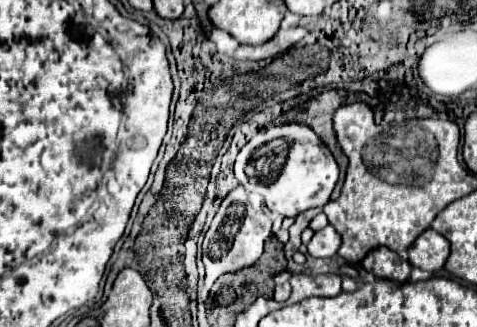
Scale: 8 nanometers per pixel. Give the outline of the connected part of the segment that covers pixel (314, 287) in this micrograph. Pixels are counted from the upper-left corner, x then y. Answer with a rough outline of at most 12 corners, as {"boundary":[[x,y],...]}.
{"boundary":[[339,274],[293,276],[291,298],[337,296]]}

